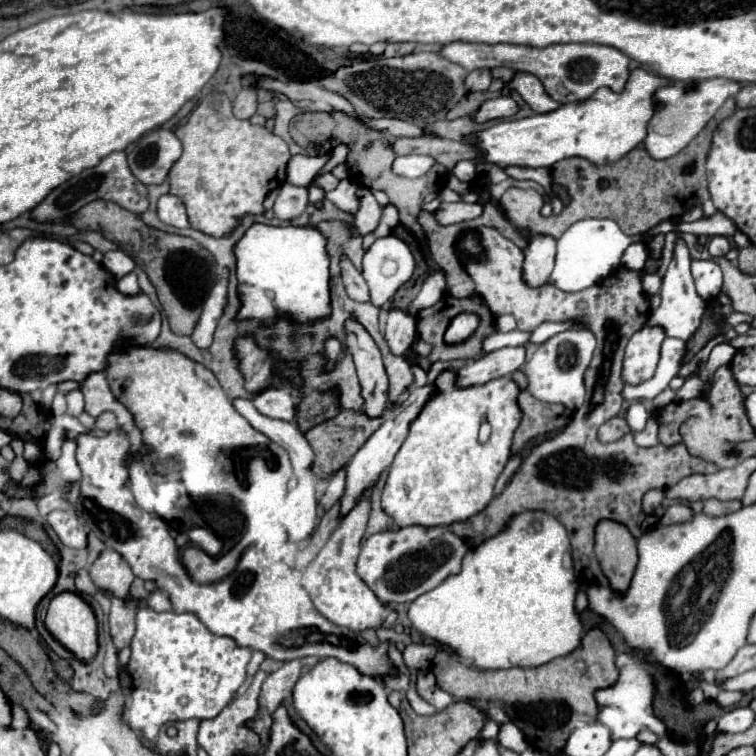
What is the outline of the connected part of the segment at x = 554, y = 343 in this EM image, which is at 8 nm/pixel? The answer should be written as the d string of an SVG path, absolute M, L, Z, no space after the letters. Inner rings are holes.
M573 326L571 330L565 330L547 342L539 346L539 350L531 356L531 360L525 364L523 372L529 380L527 392L531 392L541 402L557 402L571 410L577 410L585 402L585 386L583 386L583 374L593 358L597 338L593 338L593 332L587 328Z

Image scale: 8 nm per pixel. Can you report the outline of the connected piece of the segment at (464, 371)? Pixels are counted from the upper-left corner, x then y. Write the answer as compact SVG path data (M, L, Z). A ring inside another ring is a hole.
M511 346L489 352L485 358L459 368L457 384L459 386L479 386L493 378L511 376L525 362L525 346Z

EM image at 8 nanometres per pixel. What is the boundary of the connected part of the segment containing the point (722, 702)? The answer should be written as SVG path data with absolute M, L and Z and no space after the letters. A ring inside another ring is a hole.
M719 692L719 696L715 698L717 700L717 704L719 706L733 706L733 704L737 704L739 700L741 700L741 696L743 696L743 692Z

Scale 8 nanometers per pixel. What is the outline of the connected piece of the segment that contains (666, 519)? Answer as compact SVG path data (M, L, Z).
M673 504L673 506L669 506L665 510L661 522L663 524L677 524L677 522L691 520L691 516L693 516L693 510L689 506L685 506L685 504Z

